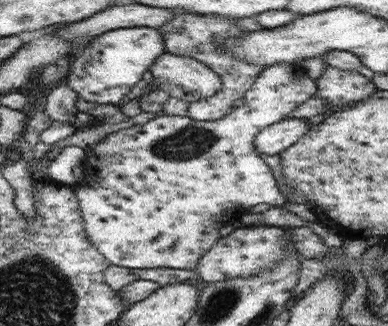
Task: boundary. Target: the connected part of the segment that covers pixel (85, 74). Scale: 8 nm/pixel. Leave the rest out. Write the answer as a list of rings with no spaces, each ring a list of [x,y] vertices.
[[[126,27],[109,30],[85,45],[79,56],[70,60],[67,82],[79,98],[97,104],[120,106],[123,98],[143,74],[150,70],[153,61],[165,53],[165,42],[160,31],[152,27]]]

